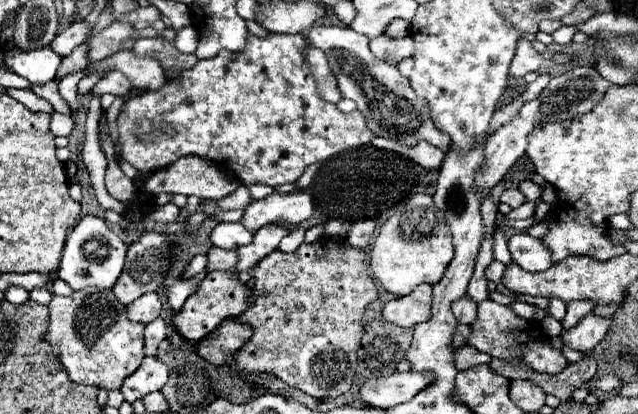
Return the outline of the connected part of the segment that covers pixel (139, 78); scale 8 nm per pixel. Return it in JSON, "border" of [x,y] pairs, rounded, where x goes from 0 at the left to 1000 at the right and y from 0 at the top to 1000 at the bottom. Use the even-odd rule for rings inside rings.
{"border":[[[188,123],[185,133],[176,133],[172,143],[141,152],[141,176],[147,171],[166,171],[166,167],[185,167],[204,186],[207,205],[216,215],[254,215],[260,191],[257,191],[257,167],[248,147],[238,138],[216,138],[207,123]]]}

